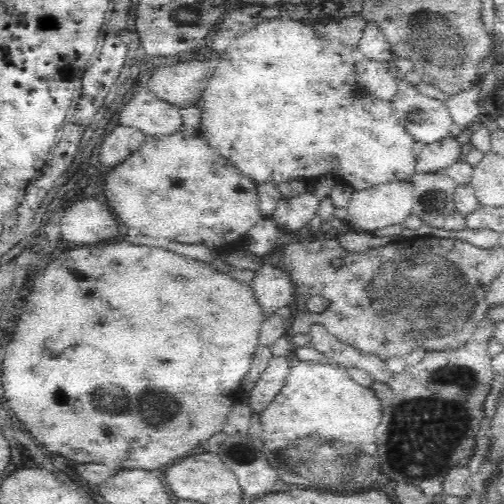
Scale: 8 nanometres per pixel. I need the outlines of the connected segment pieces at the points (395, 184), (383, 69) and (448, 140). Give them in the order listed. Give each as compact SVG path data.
M390 180L384 184L374 184L370 188L354 191L348 202L348 220L346 223L360 232L373 233L373 231L400 224L406 216L412 214L413 184L406 180Z
M362 57L354 62L356 81L363 86L370 97L390 101L396 94L396 88L401 76L393 67L388 68L386 63L368 61Z
M447 136L438 142L418 146L414 173L436 173L440 169L446 169L454 162L458 162L461 158L462 145L456 139L457 137Z

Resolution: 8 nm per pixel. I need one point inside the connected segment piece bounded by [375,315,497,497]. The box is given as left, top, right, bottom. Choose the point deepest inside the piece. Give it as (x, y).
(438, 405)

